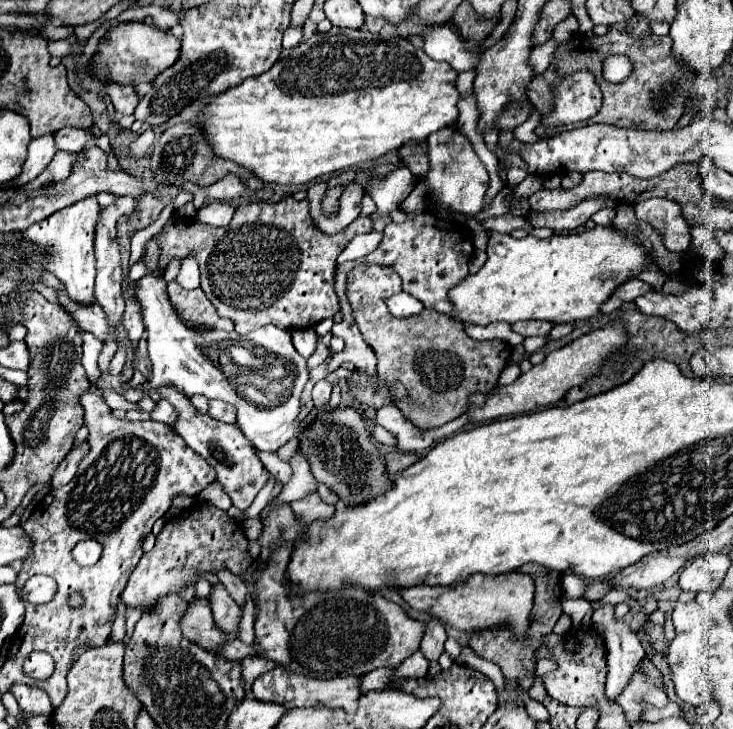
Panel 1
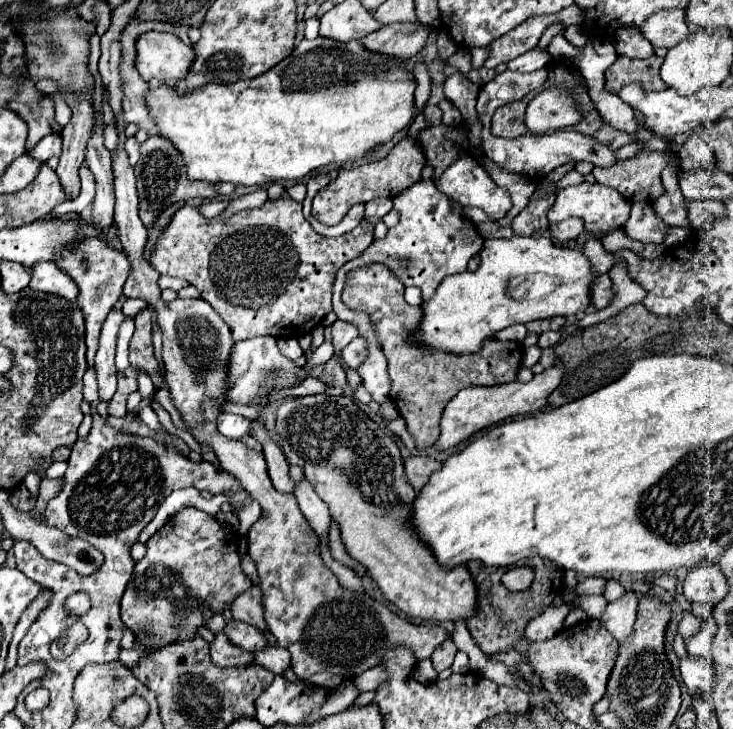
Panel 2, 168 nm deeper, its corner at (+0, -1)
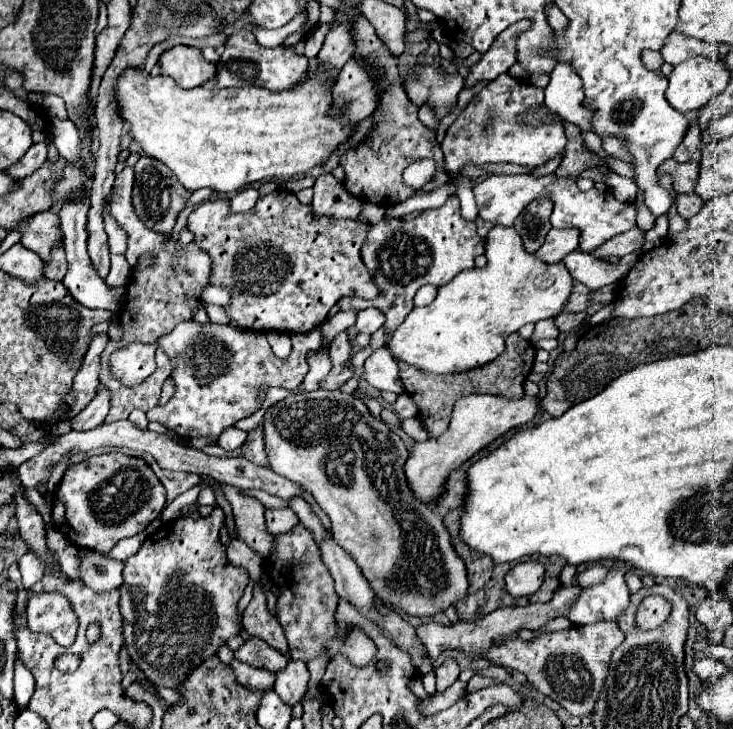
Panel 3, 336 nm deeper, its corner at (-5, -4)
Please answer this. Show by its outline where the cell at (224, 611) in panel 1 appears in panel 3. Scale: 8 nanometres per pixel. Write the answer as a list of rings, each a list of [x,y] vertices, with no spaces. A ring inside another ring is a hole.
[[[253,636],[249,640],[245,640],[239,650],[235,650],[235,658],[251,664],[255,668],[265,668],[271,672],[283,670],[287,664],[287,658],[281,652],[277,652],[275,648],[265,644],[261,638],[253,638]]]

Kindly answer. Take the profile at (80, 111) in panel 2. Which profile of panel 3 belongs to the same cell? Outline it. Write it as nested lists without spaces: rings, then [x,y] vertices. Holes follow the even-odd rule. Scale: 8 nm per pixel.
[[[83,194],[79,198],[67,200],[63,204],[63,208],[59,210],[59,218],[61,218],[61,230],[63,230],[63,238],[65,238],[65,252],[67,252],[67,262],[69,262],[69,270],[63,278],[65,288],[71,292],[71,296],[87,306],[87,308],[103,308],[103,310],[117,310],[123,302],[125,302],[125,286],[119,288],[109,288],[105,284],[105,280],[101,280],[97,276],[97,270],[91,266],[89,254],[87,254],[87,232],[85,232],[85,224],[87,224],[87,212],[89,212],[89,194]]]

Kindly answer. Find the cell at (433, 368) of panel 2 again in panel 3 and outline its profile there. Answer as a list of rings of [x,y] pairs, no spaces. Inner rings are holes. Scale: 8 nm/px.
[[[513,334],[513,336],[509,336],[505,340],[505,352],[501,356],[497,356],[497,360],[493,360],[493,362],[481,366],[481,368],[473,368],[473,372],[431,374],[431,372],[421,372],[419,368],[409,368],[409,364],[401,364],[399,360],[397,360],[397,366],[399,366],[401,382],[403,382],[405,390],[407,390],[407,394],[413,398],[413,402],[419,408],[419,420],[421,420],[421,424],[429,432],[429,438],[437,438],[449,426],[449,416],[451,416],[455,400],[459,400],[465,394],[495,394],[495,396],[505,396],[505,398],[519,398],[519,396],[523,396],[523,382],[529,376],[529,372],[533,370],[533,362],[535,362],[535,346],[529,340],[519,338],[519,334]]]

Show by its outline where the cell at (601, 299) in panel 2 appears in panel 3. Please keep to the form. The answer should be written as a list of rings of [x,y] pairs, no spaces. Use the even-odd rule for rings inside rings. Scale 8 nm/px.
[[[575,282],[573,294],[571,294],[569,304],[565,306],[565,310],[567,310],[567,312],[585,312],[585,310],[591,306],[591,294],[593,294],[591,288],[587,288],[587,286],[581,284],[581,282]]]

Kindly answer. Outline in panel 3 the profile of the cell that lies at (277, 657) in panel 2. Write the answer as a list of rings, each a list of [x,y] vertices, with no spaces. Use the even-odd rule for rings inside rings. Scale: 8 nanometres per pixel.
[[[289,660],[287,668],[277,672],[277,680],[273,690],[287,702],[287,704],[297,704],[305,690],[307,690],[307,682],[309,682],[309,670],[307,664],[301,660]]]

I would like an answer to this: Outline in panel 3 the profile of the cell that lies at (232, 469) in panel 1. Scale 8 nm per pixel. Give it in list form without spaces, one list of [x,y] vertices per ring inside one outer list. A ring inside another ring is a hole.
[[[141,532],[131,538],[123,538],[113,546],[113,550],[107,556],[117,558],[117,560],[125,560],[125,556],[133,556],[133,552],[141,550],[141,544],[145,542],[145,538],[147,538],[147,532]]]

